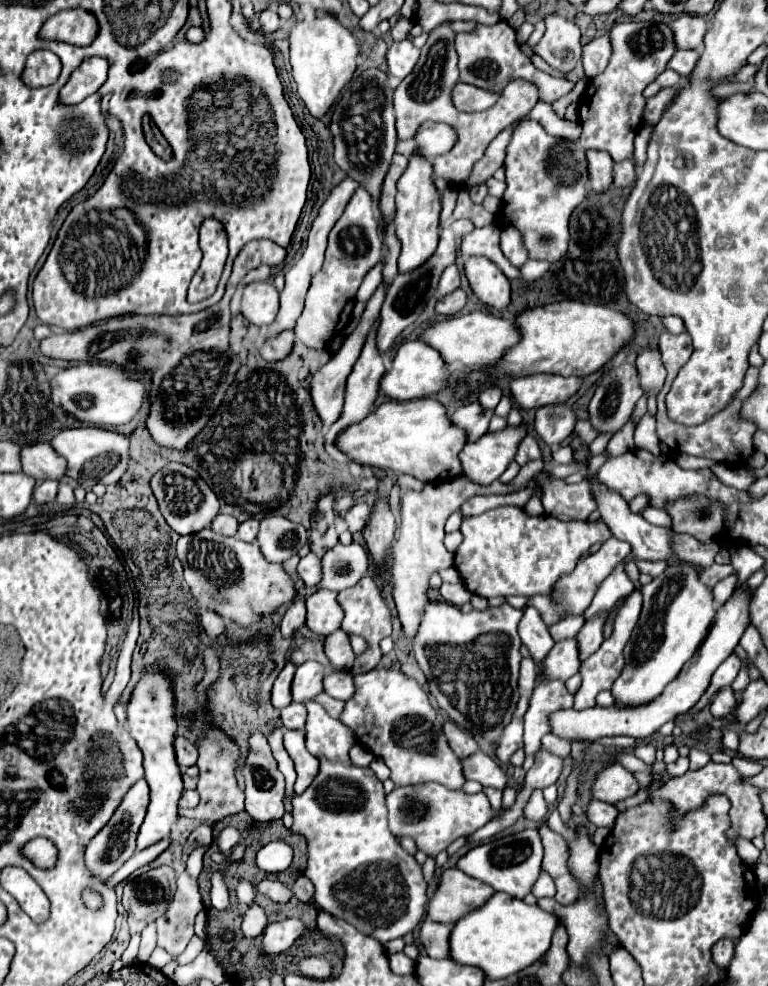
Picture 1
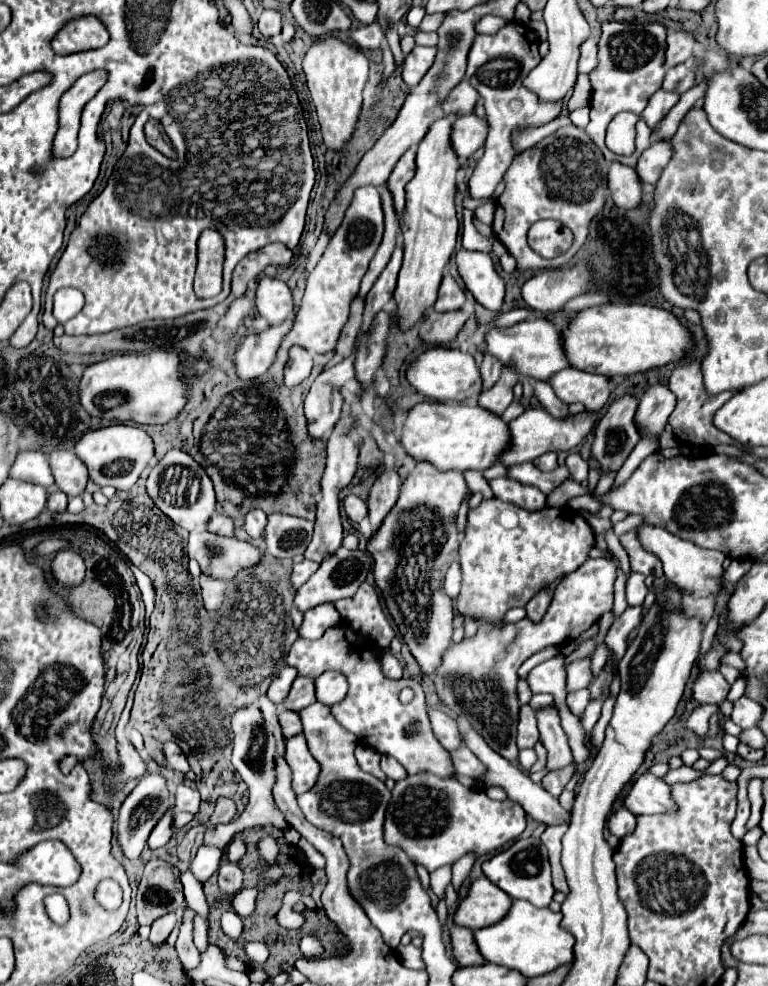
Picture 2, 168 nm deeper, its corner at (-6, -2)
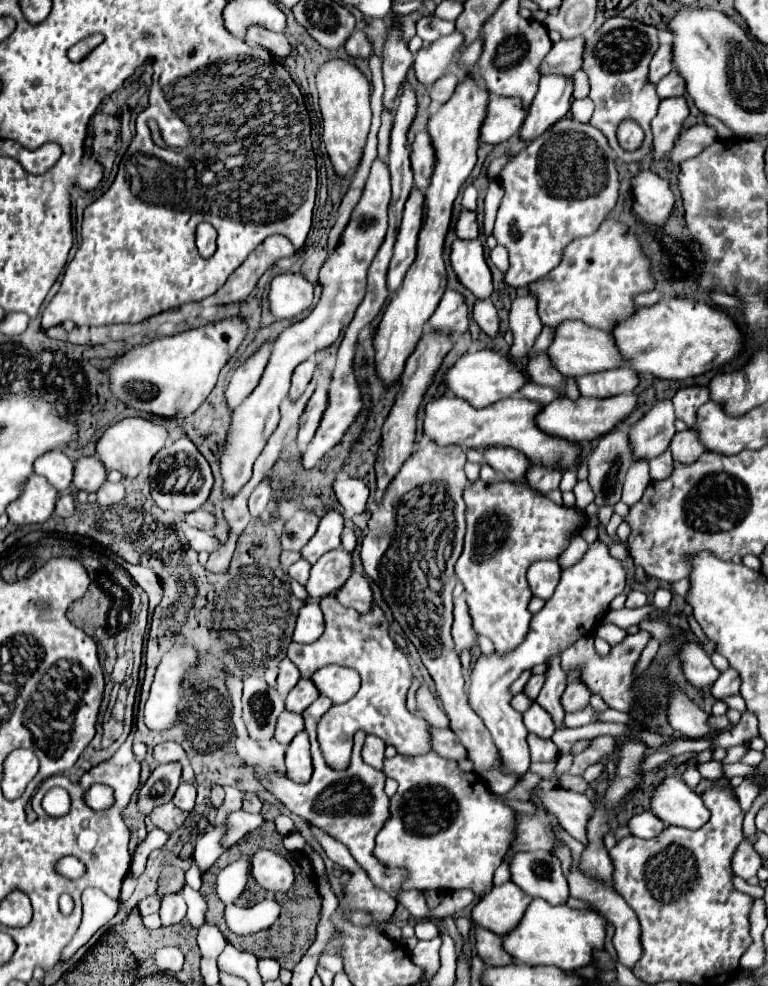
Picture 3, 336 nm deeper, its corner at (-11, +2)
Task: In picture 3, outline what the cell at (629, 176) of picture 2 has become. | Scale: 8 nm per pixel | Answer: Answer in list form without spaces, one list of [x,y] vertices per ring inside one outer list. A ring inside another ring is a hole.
[[[650,170],[632,176],[632,208],[646,224],[664,224],[674,208],[674,194],[668,182]]]

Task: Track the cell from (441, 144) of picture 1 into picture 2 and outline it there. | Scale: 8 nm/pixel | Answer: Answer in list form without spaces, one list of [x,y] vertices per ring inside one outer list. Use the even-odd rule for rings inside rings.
[[[477,114],[459,116],[453,124],[451,142],[461,160],[475,154],[479,148],[485,146],[485,138],[489,132],[489,124],[485,118],[479,118]]]

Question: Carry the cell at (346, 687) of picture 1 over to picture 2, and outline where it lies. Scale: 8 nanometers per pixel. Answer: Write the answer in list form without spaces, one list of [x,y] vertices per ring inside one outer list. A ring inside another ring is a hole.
[[[329,670],[329,672],[323,672],[319,678],[315,678],[315,690],[317,690],[317,700],[321,704],[333,706],[347,696],[349,682],[341,672]]]

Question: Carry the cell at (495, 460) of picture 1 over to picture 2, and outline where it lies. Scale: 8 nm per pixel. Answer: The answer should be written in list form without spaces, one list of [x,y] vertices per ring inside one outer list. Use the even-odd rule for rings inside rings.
[[[529,408],[517,420],[509,422],[513,438],[511,438],[511,448],[503,454],[501,464],[511,466],[511,464],[535,460],[537,456],[541,456],[545,452],[571,450],[571,448],[579,446],[583,442],[583,438],[595,430],[597,420],[599,420],[599,414],[587,412],[587,410],[581,414],[575,414],[575,416],[567,416],[567,418],[553,418],[549,412],[545,412],[545,408]]]

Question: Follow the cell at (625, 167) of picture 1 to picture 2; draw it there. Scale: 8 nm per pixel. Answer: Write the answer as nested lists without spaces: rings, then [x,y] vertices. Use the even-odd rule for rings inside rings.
[[[657,140],[653,142],[645,152],[643,156],[639,158],[639,164],[637,164],[637,172],[639,172],[639,178],[643,182],[649,182],[649,184],[655,184],[663,172],[663,168],[667,166],[667,162],[671,160],[673,156],[673,146],[671,146],[671,140]]]

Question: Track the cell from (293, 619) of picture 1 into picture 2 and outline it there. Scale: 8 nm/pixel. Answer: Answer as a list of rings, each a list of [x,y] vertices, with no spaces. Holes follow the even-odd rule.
[[[341,546],[337,552],[327,556],[319,564],[319,570],[297,590],[295,606],[301,612],[305,612],[309,608],[325,604],[325,602],[335,602],[339,598],[349,598],[365,582],[369,570],[371,570],[371,558],[365,552],[361,552],[361,550],[347,550],[347,548]]]

